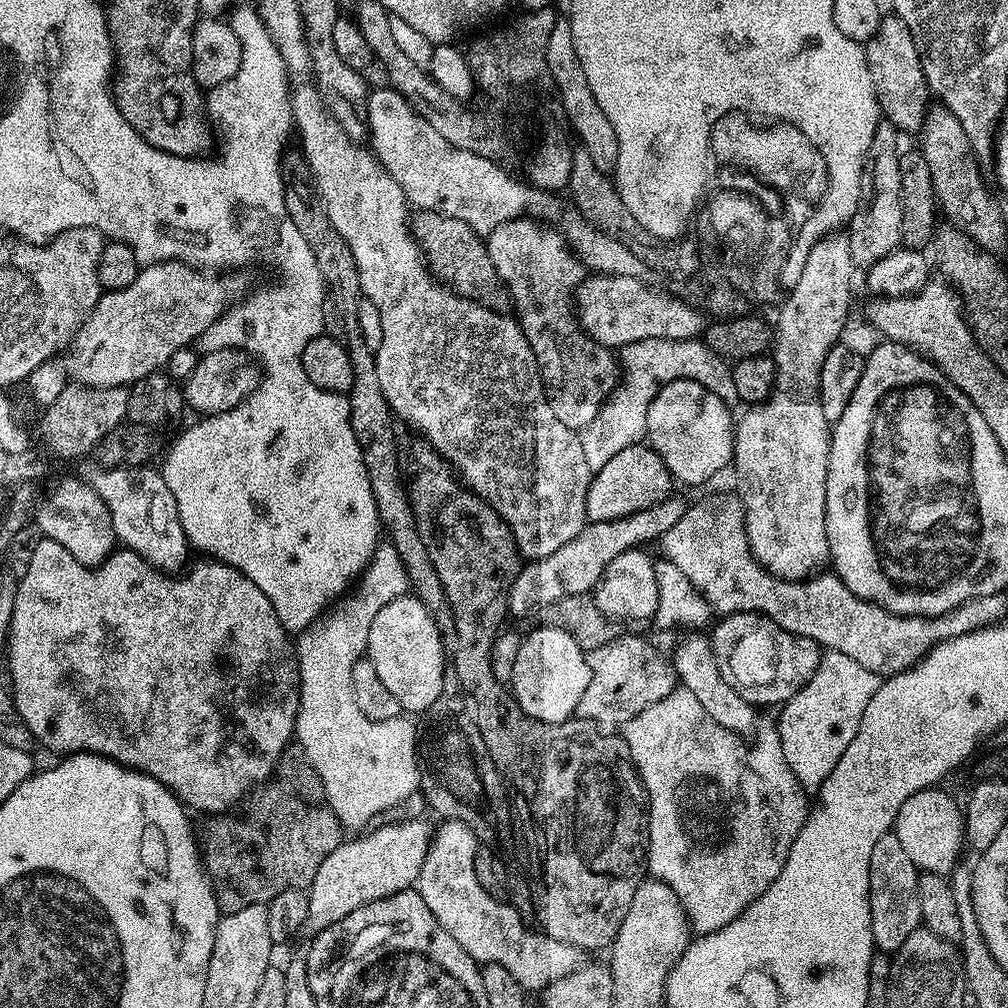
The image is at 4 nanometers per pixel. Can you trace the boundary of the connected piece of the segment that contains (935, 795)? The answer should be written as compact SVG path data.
M943 787L923 788L918 794L906 798L902 802L902 810L898 810L898 818L894 825L894 835L906 849L910 862L920 872L933 872L948 876L957 867L960 847L965 847L964 814L961 805L956 805L952 796L943 792Z

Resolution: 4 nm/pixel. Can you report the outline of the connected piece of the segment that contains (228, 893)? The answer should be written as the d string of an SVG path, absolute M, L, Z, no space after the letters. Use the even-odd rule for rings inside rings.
M276 782L261 787L251 797L252 805L244 817L216 814L204 829L199 829L204 870L212 880L221 913L246 910L246 906L255 904L267 905L286 890L311 888L318 866L342 843L342 825L331 808L307 804L287 787L281 787Z

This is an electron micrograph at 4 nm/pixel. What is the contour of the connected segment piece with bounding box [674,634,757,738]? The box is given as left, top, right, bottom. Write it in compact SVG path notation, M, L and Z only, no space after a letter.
M704 634L685 636L688 637L677 646L676 656L674 655L674 667L679 683L690 694L694 694L694 698L698 698L698 702L702 702L702 710L706 710L706 714L710 714L710 718L714 718L714 722L718 722L718 726L726 726L726 730L736 733L741 738L747 737L747 732L752 727L754 727L753 729L757 727L757 709L753 705L747 704L732 689L732 684L726 682L726 678L722 678L722 674L718 670L718 662L714 658L711 639Z

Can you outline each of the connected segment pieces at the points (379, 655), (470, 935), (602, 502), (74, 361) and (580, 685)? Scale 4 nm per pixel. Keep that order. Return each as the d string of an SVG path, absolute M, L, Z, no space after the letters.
M414 594L399 596L382 606L368 627L367 659L374 663L378 678L394 695L401 711L425 713L444 691L446 647L437 624Z
M445 819L443 823L444 825L440 829L438 827L435 829L432 843L429 844L428 853L422 862L418 881L418 891L423 902L429 906L431 913L437 918L443 930L450 934L458 942L458 945L470 954L470 958L476 960L479 965L506 966L506 970L510 970L510 974L514 974L516 981L526 990L544 988L558 978L566 978L566 974L570 974L575 968L580 967L582 963L580 949L566 942L556 941L540 930L531 932L524 925L523 918L510 905L504 904L508 902L482 890L482 882L478 882L478 874L474 874L474 858L478 847L474 830L470 830L470 826L460 820Z
M642 442L628 446L610 458L602 470L593 475L587 488L588 521L614 521L655 506L671 495L671 488L674 488L672 475L657 452Z
M167 260L165 264L150 264L141 267L138 278L134 278L134 282L130 282L130 286L126 286L122 290L114 290L113 292L104 292L100 301L94 306L94 310L82 322L82 326L73 336L72 341L68 344L66 351L62 356L64 371L75 383L85 384L91 388L122 388L130 386L138 378L146 378L146 374L151 372L159 372L167 365L168 360L178 350L189 347L193 342L199 341L200 335L212 324L215 324L219 316L223 316L229 308L233 307L241 299L240 280L236 274L213 274L208 270L193 268L192 265L184 263L182 260Z
M543 626L533 627L529 636L525 635L520 642L518 659L514 661L514 674L510 681L510 691L515 696L520 709L527 716L542 722L560 724L564 720L573 719L578 702L582 694L586 692L586 686L590 686L590 666L584 649L566 634L561 628L546 628Z

